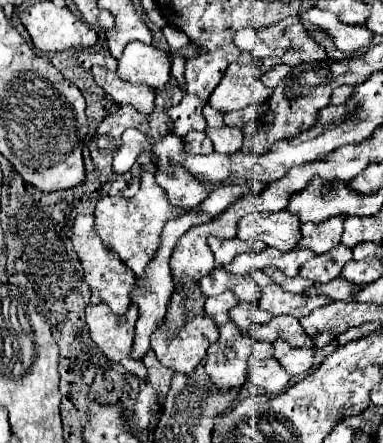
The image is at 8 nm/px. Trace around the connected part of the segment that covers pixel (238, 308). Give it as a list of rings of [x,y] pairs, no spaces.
[[[237,303],[233,307],[233,311],[229,311],[229,319],[231,323],[235,323],[245,335],[251,331],[251,327],[267,323],[273,315],[265,313],[259,303]]]

